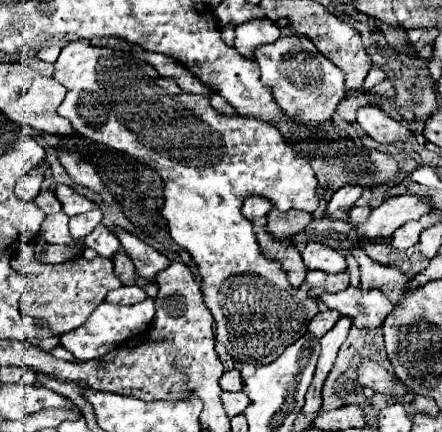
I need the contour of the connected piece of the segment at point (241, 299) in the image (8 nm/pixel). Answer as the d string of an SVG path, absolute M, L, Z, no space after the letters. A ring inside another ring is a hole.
M78 39L62 49L54 69L54 77L68 89L58 113L66 117L82 137L132 155L140 163L158 171L164 179L166 203L162 215L168 219L172 239L184 247L198 265L204 305L214 315L216 341L220 341L226 347L226 353L240 363L268 365L278 359L288 345L298 341L308 331L308 323L320 311L318 301L312 297L308 301L306 291L288 283L280 263L262 255L260 245L254 239L252 223L240 215L240 209L246 197L262 195L282 211L304 209L314 213L320 201L316 195L316 175L310 163L284 143L276 127L250 117L220 115L210 107L206 97L184 93L174 79L158 77L148 63L142 59L136 61L132 53L94 49L86 41Z

